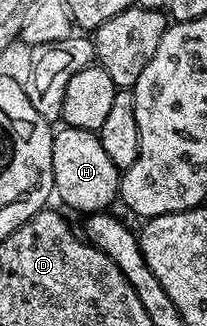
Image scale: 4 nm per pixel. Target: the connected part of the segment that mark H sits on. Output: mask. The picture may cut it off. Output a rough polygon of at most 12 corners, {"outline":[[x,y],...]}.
{"outline":[[53,135],[54,195],[82,214],[110,209],[121,169],[98,135]]}

